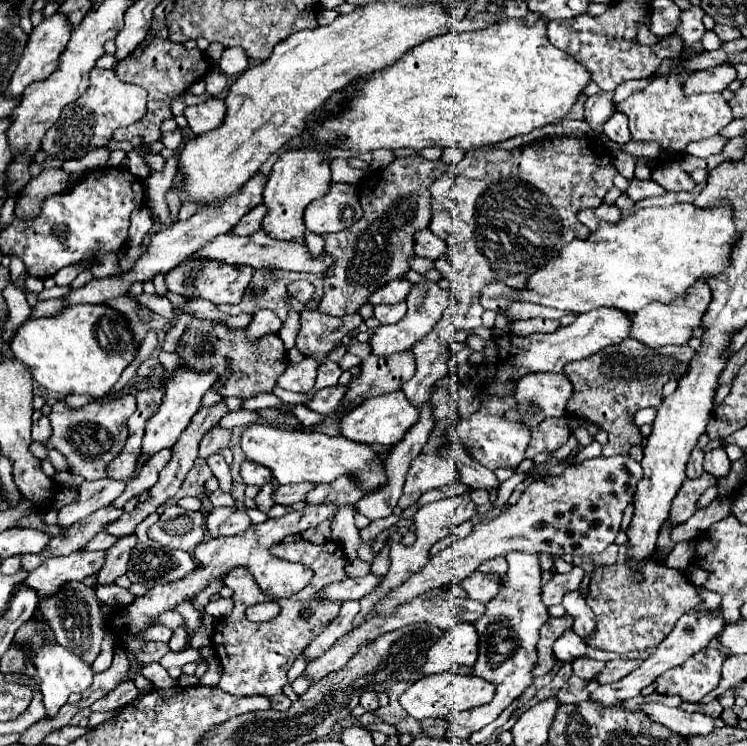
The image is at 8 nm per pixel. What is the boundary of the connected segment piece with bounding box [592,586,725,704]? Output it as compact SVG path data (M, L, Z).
M696 586L696 592L698 592L702 599L702 602L696 606L696 609L690 610L688 614L684 614L684 616L680 618L680 622L676 622L674 630L664 638L664 642L660 642L660 644L656 646L656 650L654 650L632 674L628 674L626 678L618 680L618 682L600 686L600 688L592 694L592 700L600 702L600 704L614 704L614 702L620 702L620 700L628 700L628 698L640 696L642 688L650 686L660 674L664 674L666 670L670 670L670 668L674 668L674 666L684 664L692 654L696 654L698 650L706 648L708 642L714 640L716 634L720 634L720 630L722 630L725 625L722 613L710 615L710 609L721 609L722 598L720 594L702 588L702 586Z

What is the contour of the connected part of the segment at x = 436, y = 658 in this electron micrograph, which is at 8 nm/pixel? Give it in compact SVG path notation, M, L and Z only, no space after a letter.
M468 622L456 624L440 638L440 642L436 642L428 650L426 664L420 666L418 672L430 676L430 674L444 674L460 666L474 666L478 654L476 646L478 638L476 630L472 630L472 624Z

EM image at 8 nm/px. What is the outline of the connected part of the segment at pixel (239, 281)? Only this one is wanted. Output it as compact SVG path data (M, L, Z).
M192 262L192 266L184 266L184 270L170 270L166 274L166 286L170 292L176 292L180 296L204 298L212 304L238 304L248 292L252 274L254 270L250 266L220 266L216 262Z

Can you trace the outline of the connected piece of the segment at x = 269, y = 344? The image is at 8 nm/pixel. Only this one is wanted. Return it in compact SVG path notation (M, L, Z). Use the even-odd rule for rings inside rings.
M196 314L190 316L190 322L178 342L176 354L180 356L180 368L190 368L196 372L214 372L218 380L224 376L226 370L230 370L228 382L218 390L224 398L250 398L260 392L270 392L276 386L276 378L288 366L288 354L278 334L266 334L258 342L250 342L246 336L246 328L230 330L220 320L206 320Z

